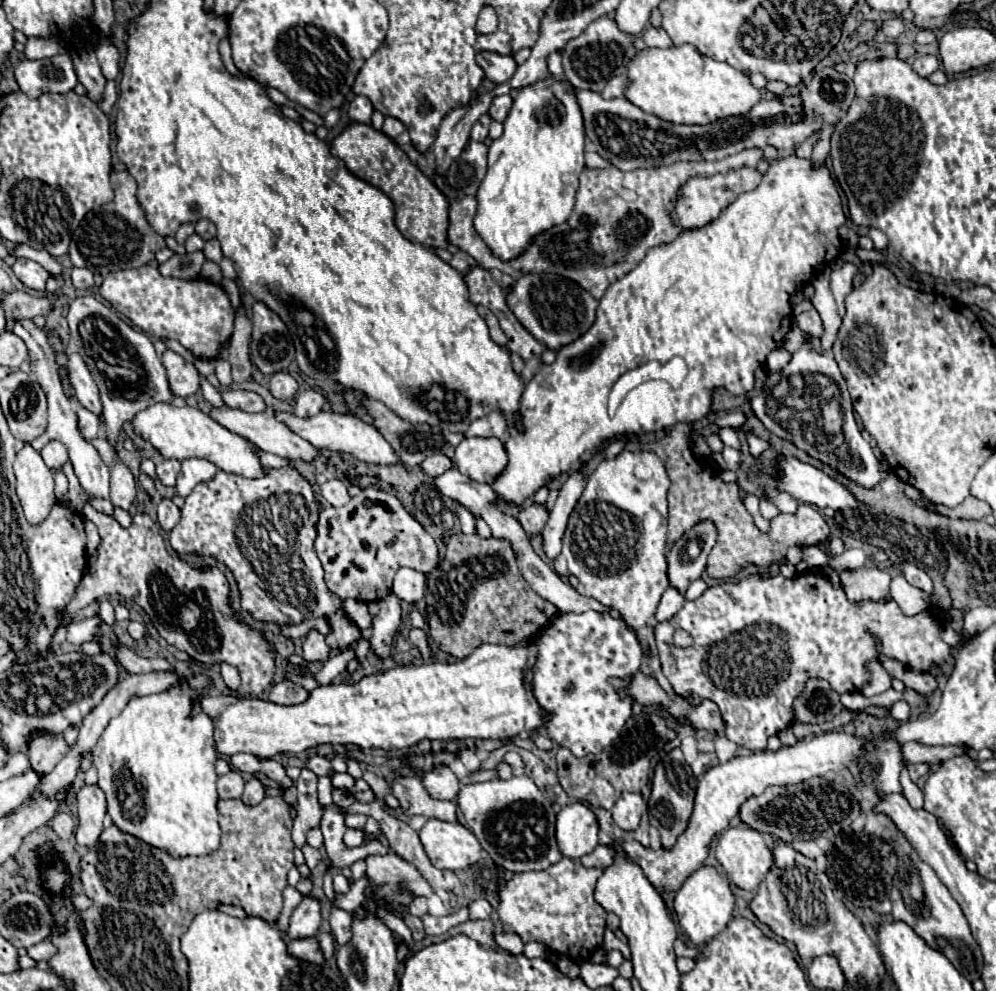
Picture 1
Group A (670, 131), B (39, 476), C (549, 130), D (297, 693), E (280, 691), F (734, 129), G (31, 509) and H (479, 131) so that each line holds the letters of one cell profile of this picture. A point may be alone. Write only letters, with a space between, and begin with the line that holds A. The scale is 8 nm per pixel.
A F
B G
C
D E
H

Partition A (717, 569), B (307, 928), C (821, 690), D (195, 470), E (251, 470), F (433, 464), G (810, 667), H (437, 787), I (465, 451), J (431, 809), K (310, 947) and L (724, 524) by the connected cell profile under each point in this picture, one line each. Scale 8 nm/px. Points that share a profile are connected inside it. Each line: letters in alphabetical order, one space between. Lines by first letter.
A L
B
C
D
E
F
G
H
I
J
K

